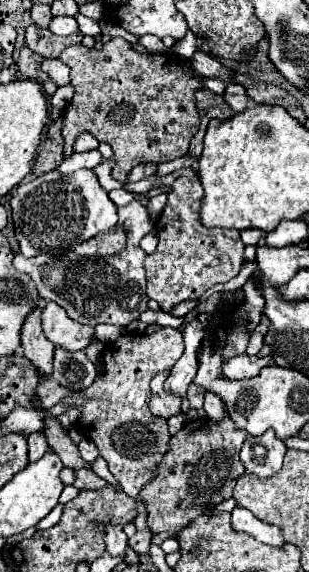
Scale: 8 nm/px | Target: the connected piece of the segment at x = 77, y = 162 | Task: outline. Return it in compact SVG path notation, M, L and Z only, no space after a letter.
M93 149L87 153L73 153L71 157L65 157L63 163L59 165L59 171L63 171L63 175L69 175L71 171L77 171L77 169L93 169L99 163L103 163L103 157L97 149Z

